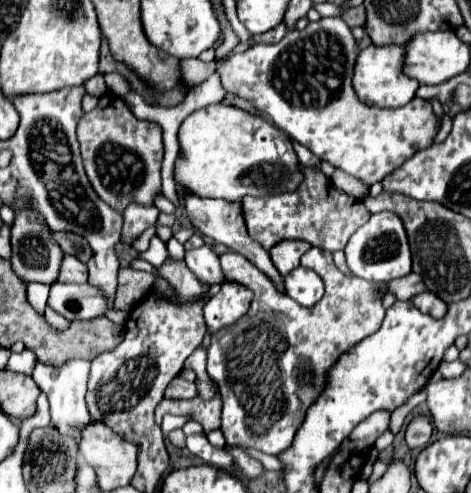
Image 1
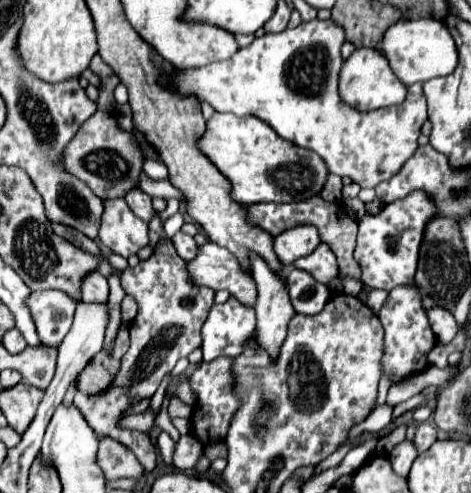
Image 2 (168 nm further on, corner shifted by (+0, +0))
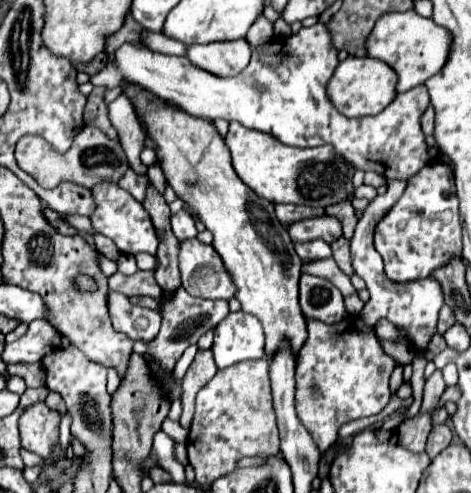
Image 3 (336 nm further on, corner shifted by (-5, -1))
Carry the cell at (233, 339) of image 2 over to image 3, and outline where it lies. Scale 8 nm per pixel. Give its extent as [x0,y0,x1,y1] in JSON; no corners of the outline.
[212,310,264,368]

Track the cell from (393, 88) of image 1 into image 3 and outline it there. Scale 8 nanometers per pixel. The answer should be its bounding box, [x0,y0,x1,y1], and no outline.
[328,56,398,118]

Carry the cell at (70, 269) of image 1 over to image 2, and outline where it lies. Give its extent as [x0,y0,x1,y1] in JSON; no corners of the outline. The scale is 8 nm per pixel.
[83,273,109,303]

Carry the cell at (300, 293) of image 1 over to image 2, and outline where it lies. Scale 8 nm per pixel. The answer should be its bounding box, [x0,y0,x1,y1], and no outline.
[287,269,331,315]

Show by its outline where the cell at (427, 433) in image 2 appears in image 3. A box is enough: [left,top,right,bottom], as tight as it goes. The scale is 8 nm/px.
[426,424,452,458]

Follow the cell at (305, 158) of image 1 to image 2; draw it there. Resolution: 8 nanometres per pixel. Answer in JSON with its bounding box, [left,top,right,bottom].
[321,175,343,203]

